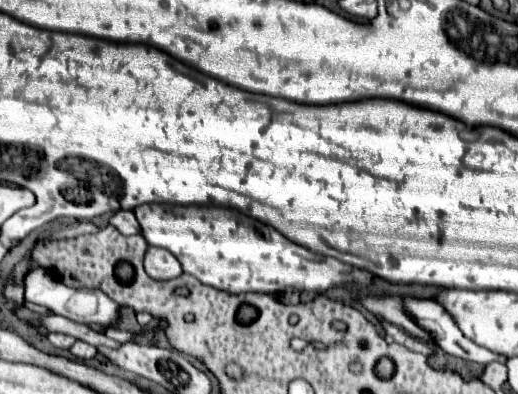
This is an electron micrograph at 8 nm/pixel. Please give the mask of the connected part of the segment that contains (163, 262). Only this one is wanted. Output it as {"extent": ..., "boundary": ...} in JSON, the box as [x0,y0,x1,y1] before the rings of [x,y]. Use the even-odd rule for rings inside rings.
{"extent":[145,248,181,280],"boundary":[[[149,248],[145,252],[145,272],[155,280],[169,280],[181,276],[181,264],[167,250]]]}

